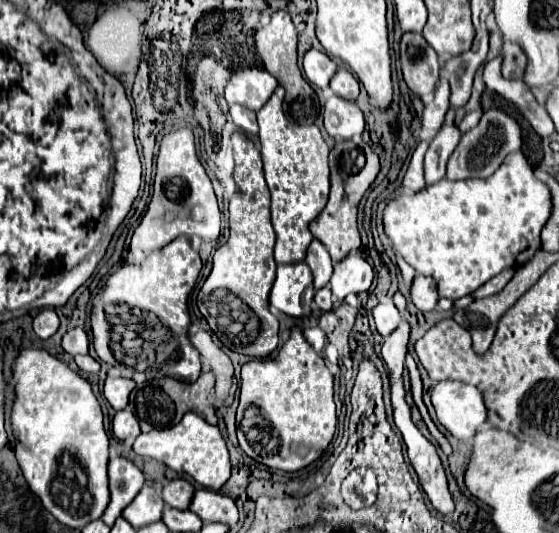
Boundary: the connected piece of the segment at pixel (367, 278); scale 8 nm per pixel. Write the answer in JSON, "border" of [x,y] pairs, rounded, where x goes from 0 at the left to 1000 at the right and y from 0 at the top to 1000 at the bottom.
{"border":[[[631,471],[610,493],[599,497],[589,538],[596,553],[606,565],[614,565],[624,550],[657,546],[664,538],[664,527],[667,527],[667,501],[657,493],[653,482],[646,482],[646,475]]]}

